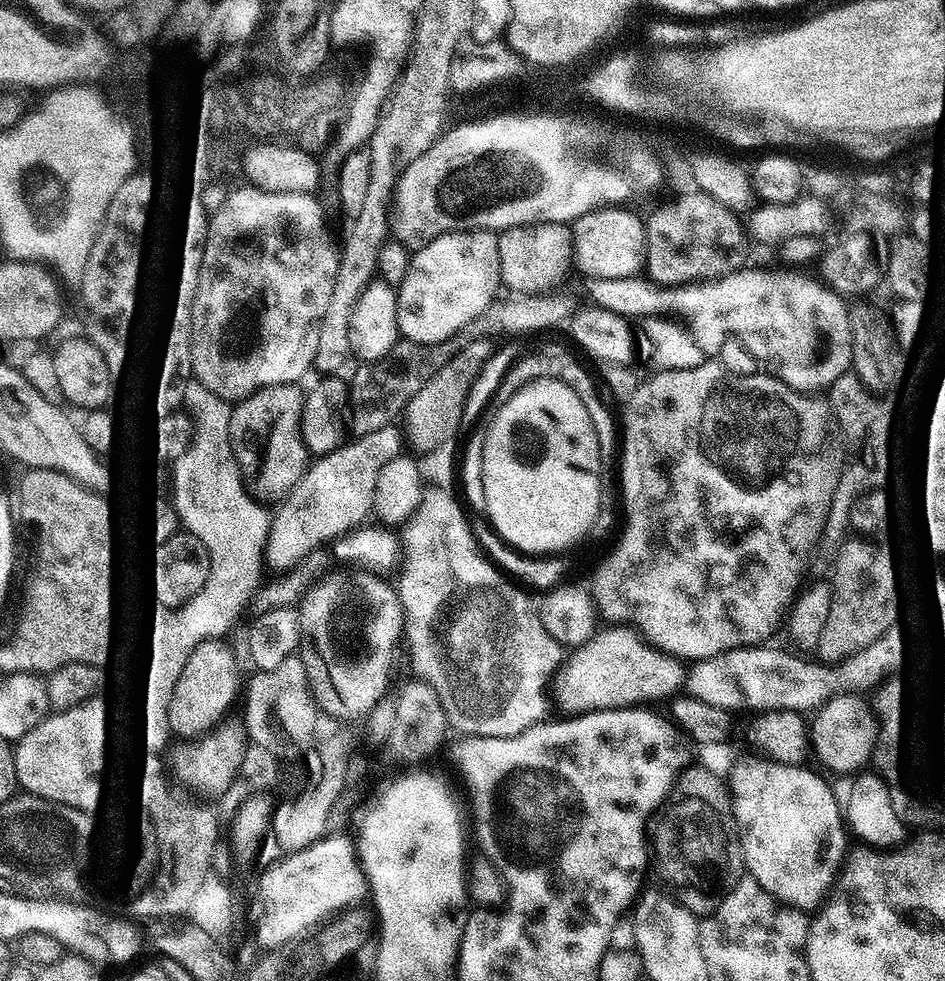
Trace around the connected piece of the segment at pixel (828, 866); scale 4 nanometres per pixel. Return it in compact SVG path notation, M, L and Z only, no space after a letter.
M759 755L756 756L748 756L745 760L738 761L737 764L733 766L732 773L728 776L728 782L726 778L726 788L731 796L730 816L736 819L736 824L740 827L740 852L744 855L745 866L748 867L747 875L751 877L751 879L757 880L760 885L765 888L771 896L775 896L781 904L791 904L793 908L801 910L809 910L808 908L812 907L812 909L815 909L828 894L838 874L842 859L846 854L846 847L844 848L844 832L846 836L846 828L842 823L842 811L836 805L829 781L827 780L826 782L818 773L811 772L808 766L780 764L777 760L761 758Z

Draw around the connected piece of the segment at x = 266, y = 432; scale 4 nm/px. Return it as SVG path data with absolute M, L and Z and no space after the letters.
M273 384L259 388L254 395L239 401L238 412L244 415L249 434L257 436L264 447L264 457L260 460L260 473L256 476L254 489L254 496L260 502L283 500L290 490L294 490L294 486L298 486L302 474L308 469L310 453L300 429L305 393L298 389L296 384Z

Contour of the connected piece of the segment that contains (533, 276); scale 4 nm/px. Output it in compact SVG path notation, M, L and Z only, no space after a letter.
M527 224L521 228L506 228L497 235L500 281L512 294L544 294L555 289L556 284L573 267L572 234L568 224Z

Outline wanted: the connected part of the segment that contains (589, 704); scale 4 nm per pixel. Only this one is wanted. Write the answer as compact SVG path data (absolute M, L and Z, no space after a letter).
M610 626L606 630L593 635L584 644L573 647L552 676L550 696L564 711L561 713L579 714L601 712L607 708L644 706L649 703L647 700L660 700L668 695L671 697L676 692L675 688L681 687L686 675L681 661L645 646L623 627Z

